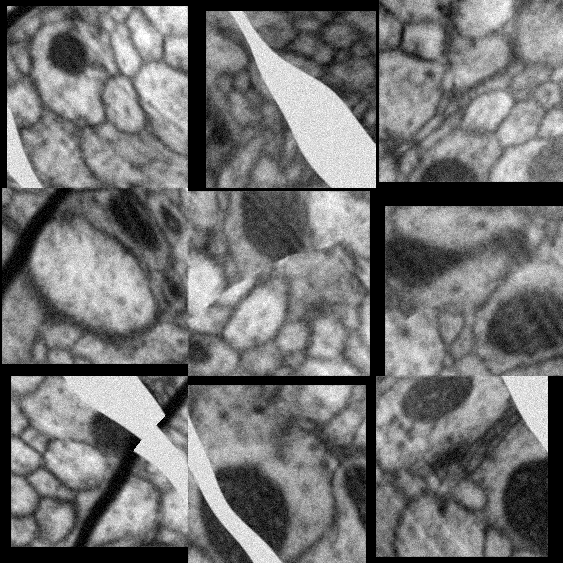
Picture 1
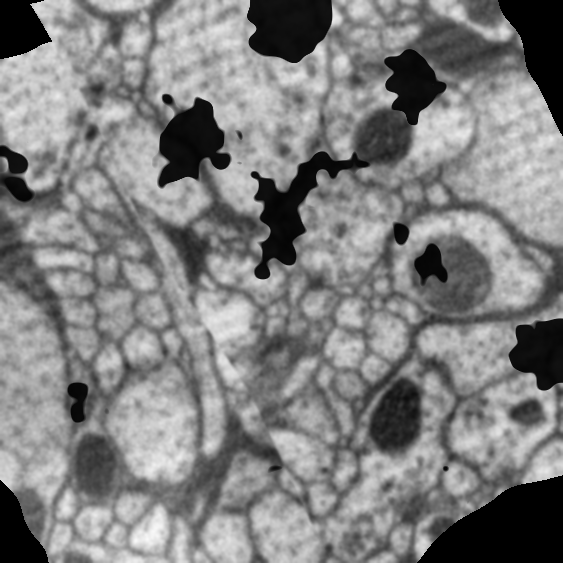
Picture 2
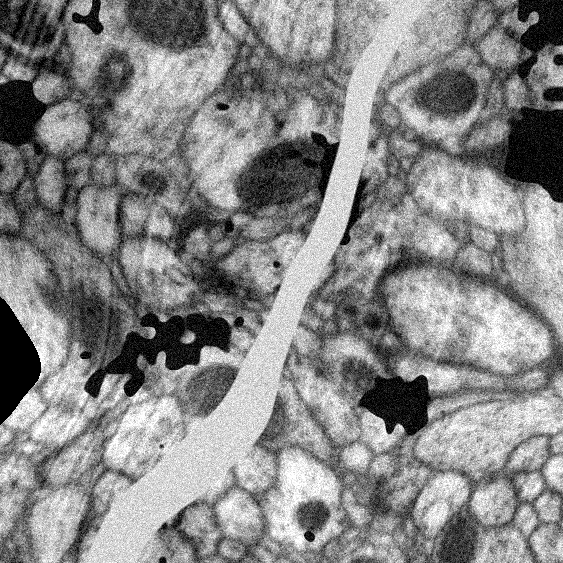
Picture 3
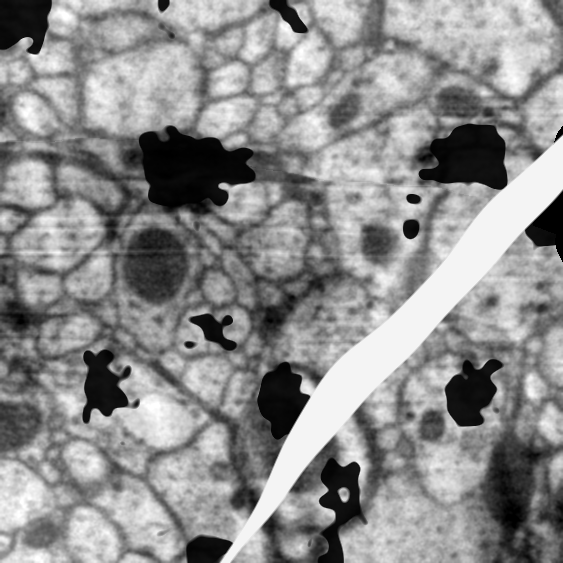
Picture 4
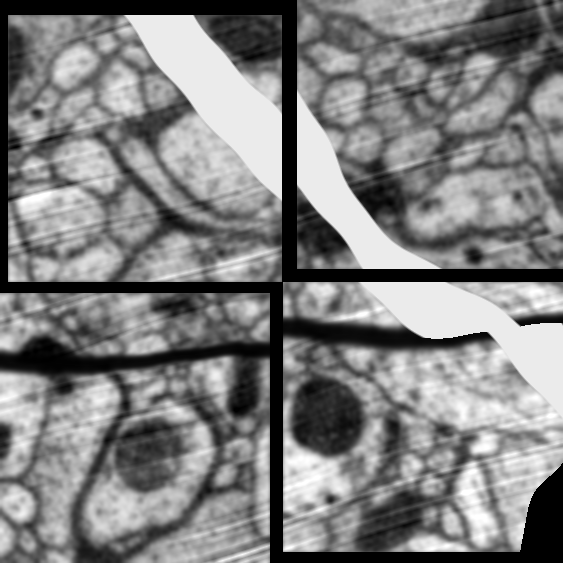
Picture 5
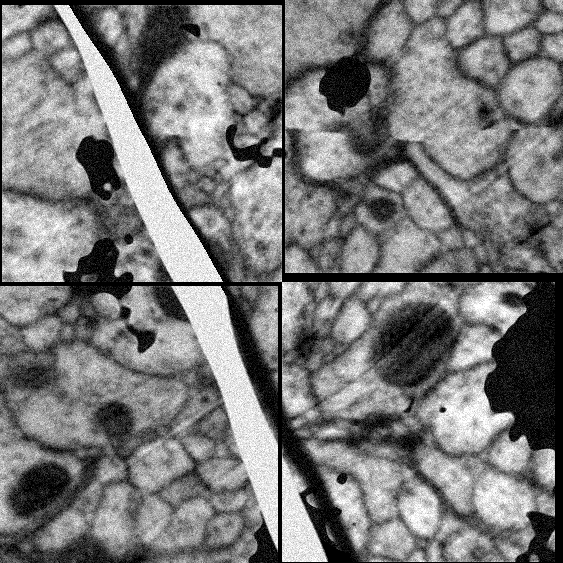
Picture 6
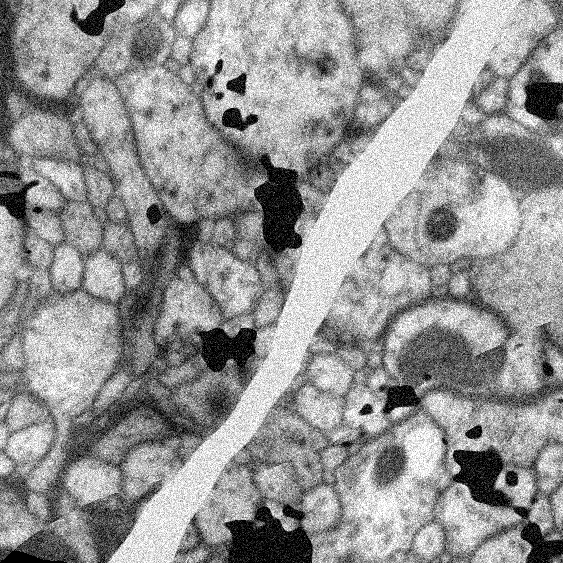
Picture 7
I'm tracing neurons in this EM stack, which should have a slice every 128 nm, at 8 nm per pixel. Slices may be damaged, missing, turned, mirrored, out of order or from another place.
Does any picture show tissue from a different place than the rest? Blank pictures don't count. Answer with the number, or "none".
none

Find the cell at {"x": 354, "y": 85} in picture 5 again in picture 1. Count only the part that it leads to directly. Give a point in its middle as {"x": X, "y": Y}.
{"x": 257, "y": 313}

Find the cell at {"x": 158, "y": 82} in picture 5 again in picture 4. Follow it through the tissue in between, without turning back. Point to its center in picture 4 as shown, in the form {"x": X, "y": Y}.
{"x": 62, "y": 94}

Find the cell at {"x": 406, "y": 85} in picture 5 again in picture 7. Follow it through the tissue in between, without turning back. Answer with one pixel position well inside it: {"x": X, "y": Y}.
{"x": 49, "y": 225}

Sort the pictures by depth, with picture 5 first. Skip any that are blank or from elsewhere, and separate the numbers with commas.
5, 2, 7, 4, 6, 3, 1

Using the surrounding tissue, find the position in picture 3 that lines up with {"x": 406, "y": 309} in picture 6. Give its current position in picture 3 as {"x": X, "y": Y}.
{"x": 291, "y": 408}

